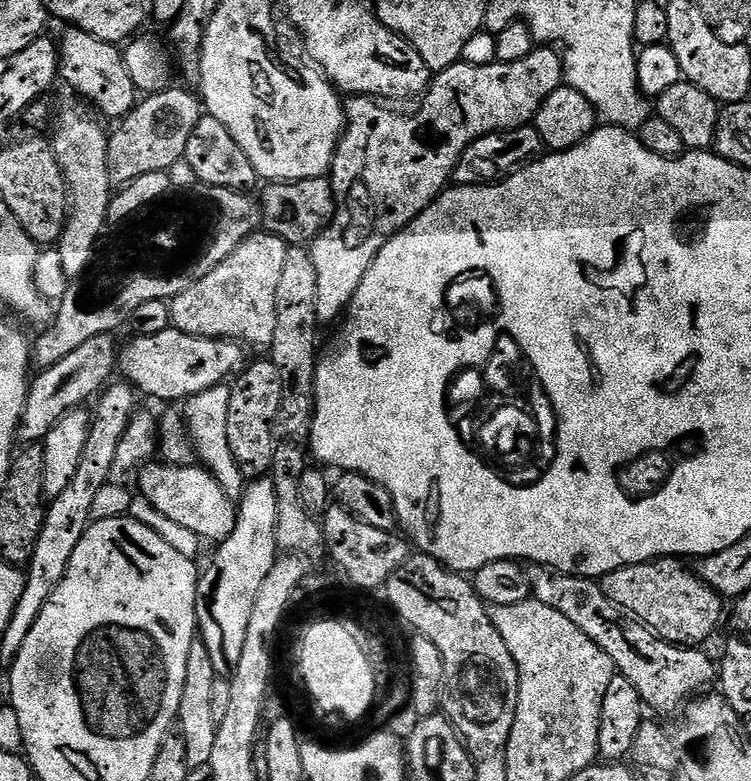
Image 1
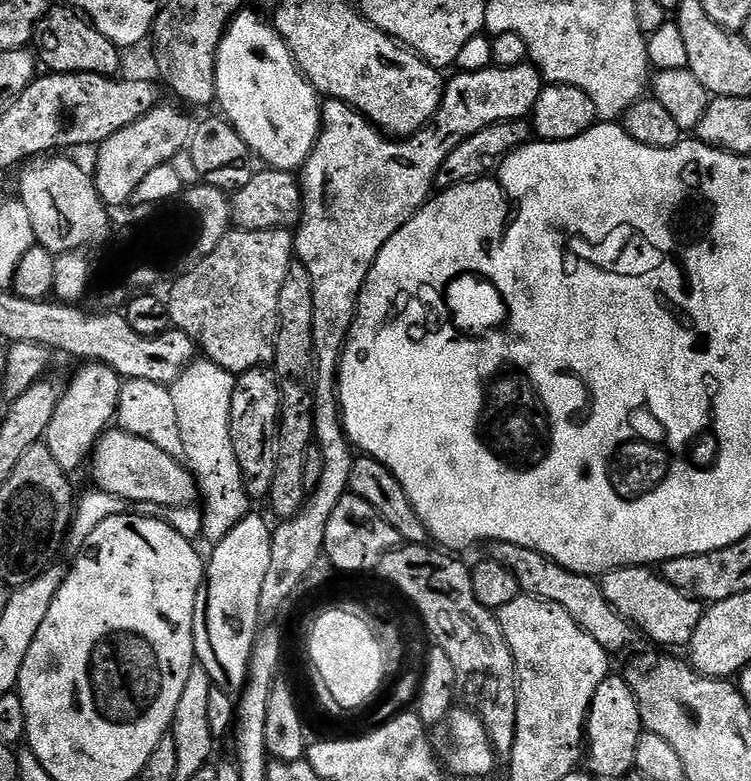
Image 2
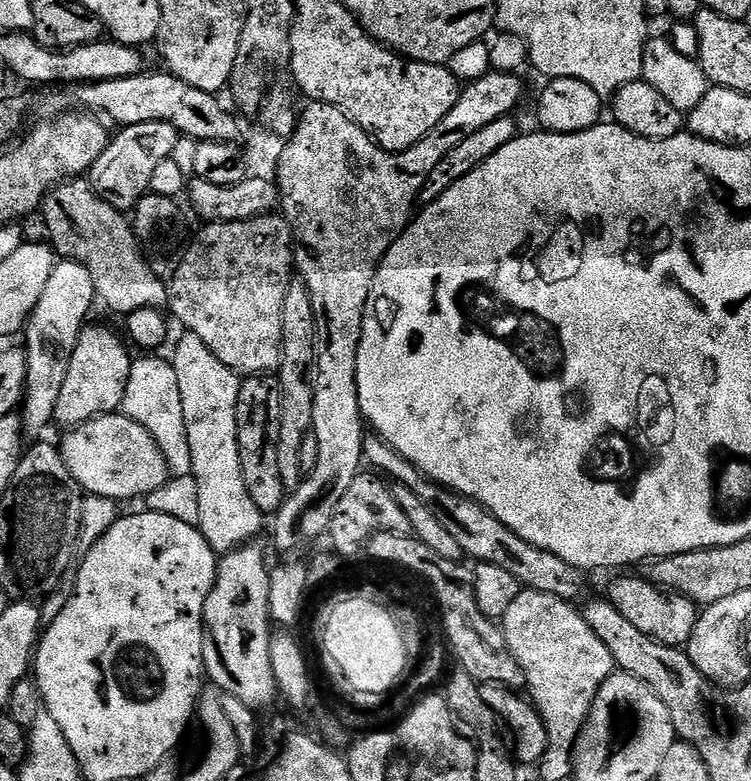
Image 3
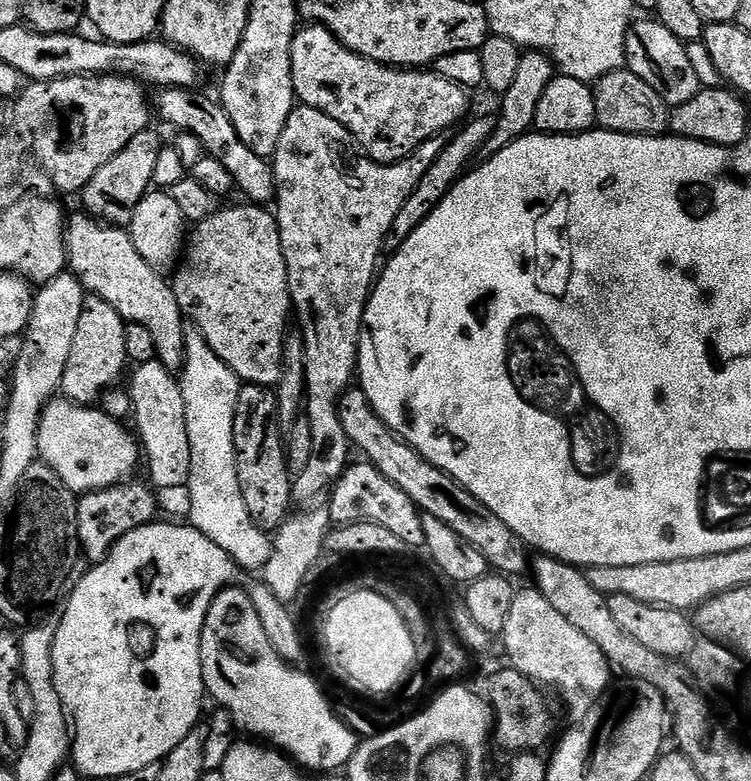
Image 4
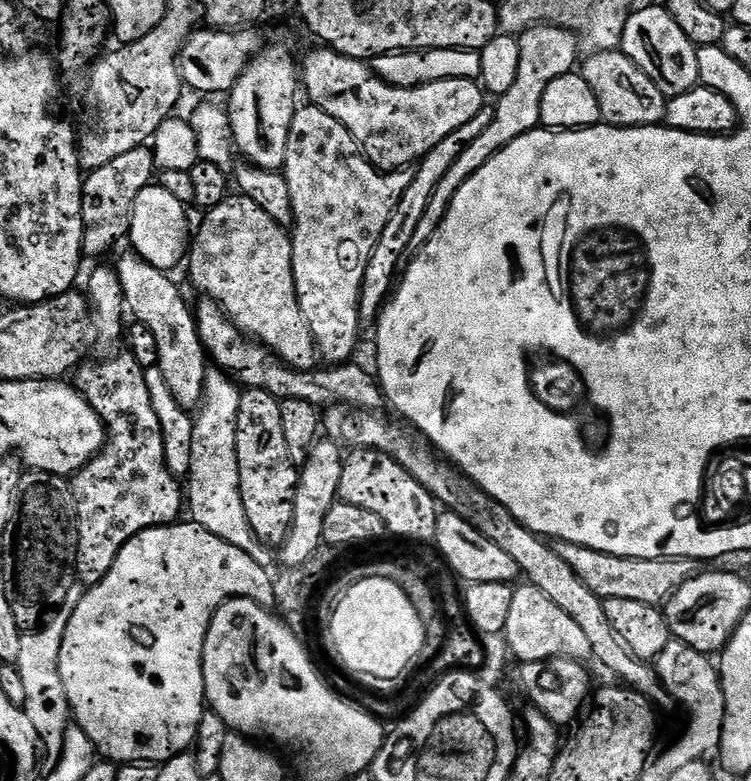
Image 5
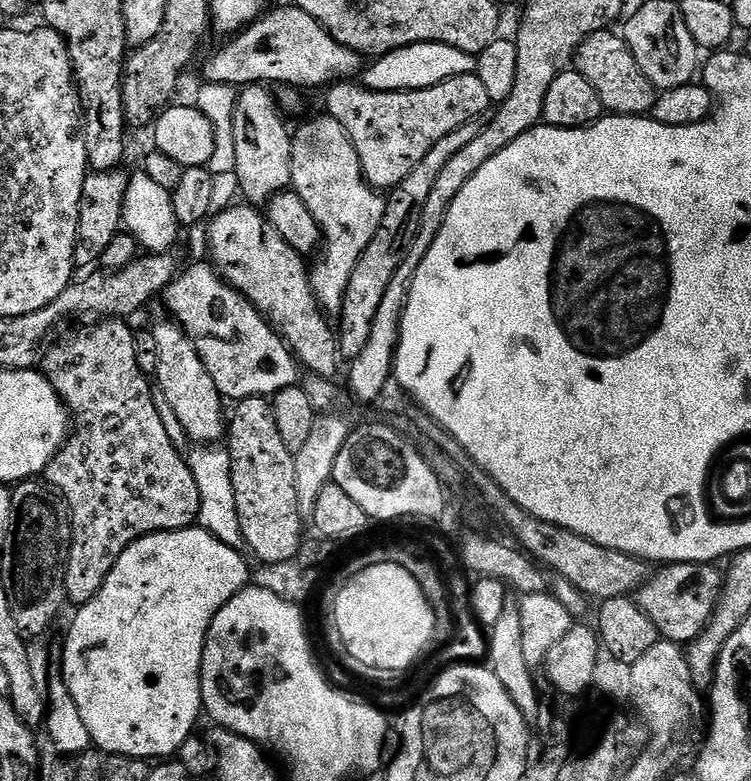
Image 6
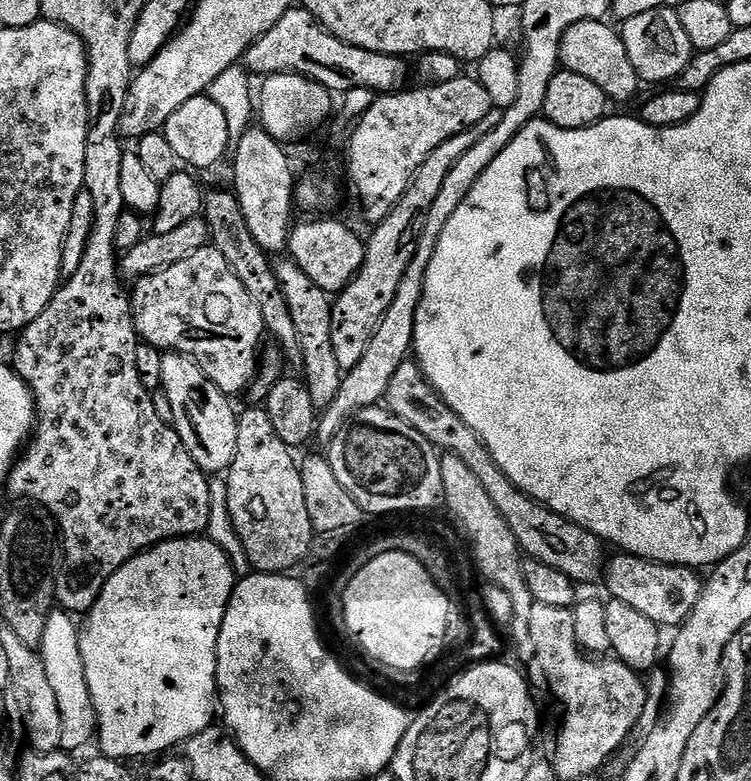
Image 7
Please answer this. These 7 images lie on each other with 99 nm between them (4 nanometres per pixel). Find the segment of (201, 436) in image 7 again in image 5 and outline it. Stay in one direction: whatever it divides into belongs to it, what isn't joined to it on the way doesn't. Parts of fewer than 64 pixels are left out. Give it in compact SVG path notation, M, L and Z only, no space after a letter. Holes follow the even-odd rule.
M129 254L120 260L120 264L115 265L115 270L120 275L120 285L124 291L124 302L129 313L132 312L137 321L146 326L150 326L154 333L154 339L158 342L158 365L162 372L170 393L177 399L178 403L187 410L196 410L200 407L200 400L204 397L204 383L208 373L208 360L204 351L204 343L200 340L200 335L196 329L196 317L193 309L188 308L184 301L184 296L180 293L180 288L171 280L167 271L160 271L147 261L141 259L136 254Z

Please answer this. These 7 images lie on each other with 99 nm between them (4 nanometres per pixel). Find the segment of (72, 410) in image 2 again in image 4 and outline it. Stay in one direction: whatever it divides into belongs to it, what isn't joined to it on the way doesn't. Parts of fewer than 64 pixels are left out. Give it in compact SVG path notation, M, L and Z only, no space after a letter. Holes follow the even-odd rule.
M89 295L84 301L82 318L78 322L78 334L74 338L74 350L66 364L66 374L60 383L60 392L67 399L85 406L92 406L117 383L129 363L126 330L128 324L118 310L101 296Z

